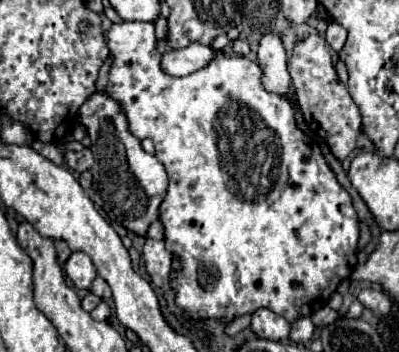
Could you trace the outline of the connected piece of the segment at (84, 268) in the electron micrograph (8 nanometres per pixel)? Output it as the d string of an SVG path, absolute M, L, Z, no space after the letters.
M75 251L67 259L67 263L65 263L63 269L65 269L67 277L73 281L73 285L77 289L89 289L91 283L93 283L93 279L97 277L95 267L93 267L93 261L83 251Z

